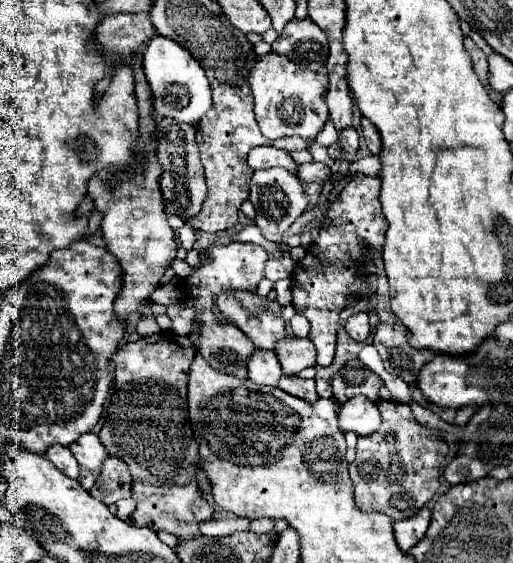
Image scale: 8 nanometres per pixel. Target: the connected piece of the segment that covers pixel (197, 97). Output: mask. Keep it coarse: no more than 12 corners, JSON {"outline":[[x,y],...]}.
{"outline":[[156,34],[142,68],[156,114],[196,124],[212,106],[204,68]]}

